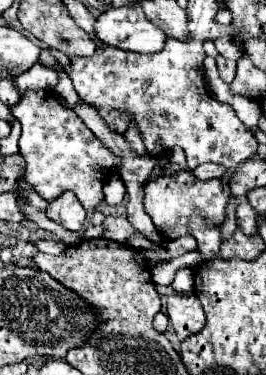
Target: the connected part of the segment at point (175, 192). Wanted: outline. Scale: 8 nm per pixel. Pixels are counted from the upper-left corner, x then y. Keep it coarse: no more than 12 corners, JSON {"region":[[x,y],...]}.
{"region":[[190,170],[154,178],[144,208],[166,240],[200,208],[222,224],[228,188]]}

